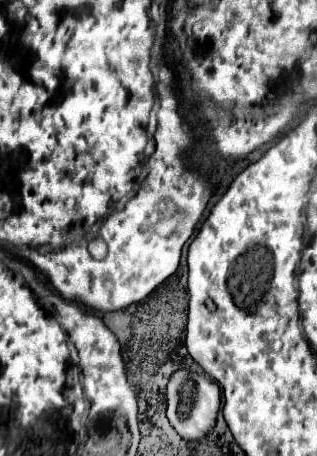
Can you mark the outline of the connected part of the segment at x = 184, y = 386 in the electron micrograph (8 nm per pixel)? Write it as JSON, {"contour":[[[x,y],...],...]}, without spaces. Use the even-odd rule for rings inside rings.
{"contour":[[[188,368],[176,370],[168,382],[166,400],[168,400],[168,420],[184,440],[196,440],[208,434],[208,430],[216,424],[216,414],[220,408],[220,388],[208,376],[202,376]]]}

